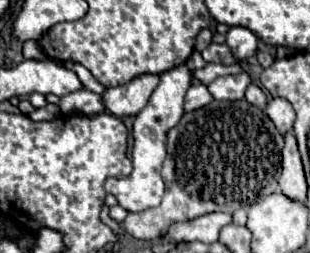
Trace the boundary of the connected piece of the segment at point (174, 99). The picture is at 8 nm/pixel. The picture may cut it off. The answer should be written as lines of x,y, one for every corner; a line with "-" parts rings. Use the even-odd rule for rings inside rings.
186,64
180,65
169,71
160,74
160,83
157,89
151,93
149,103
135,115
133,121
133,151
131,151
131,161
133,161
133,171
127,177
115,179
109,177
105,181
105,191
115,195
119,205
127,209
129,213
141,213
147,211
155,205
161,203
165,185
161,179
161,165
167,155
165,143
167,143
167,131
177,125
177,121
183,117
183,97
191,86
193,80
191,71

